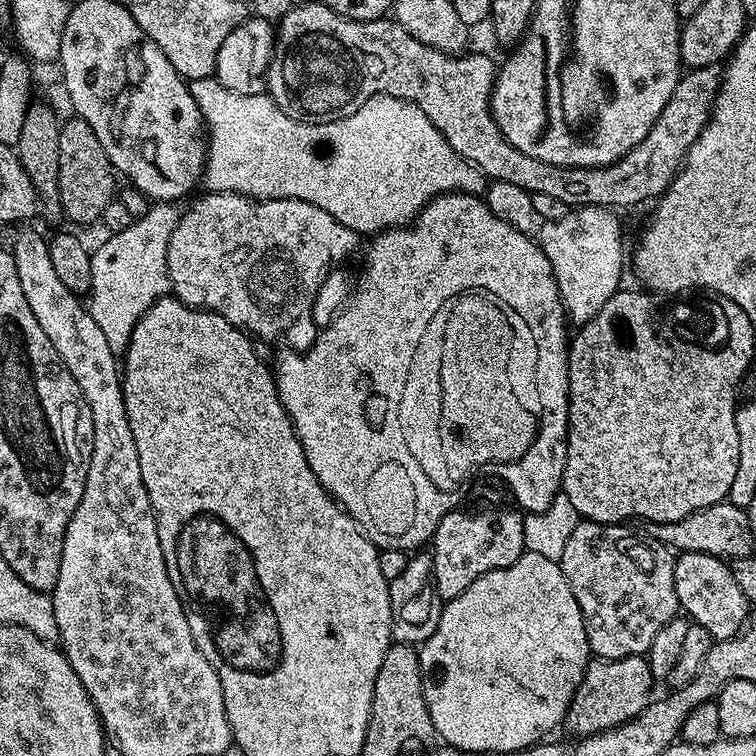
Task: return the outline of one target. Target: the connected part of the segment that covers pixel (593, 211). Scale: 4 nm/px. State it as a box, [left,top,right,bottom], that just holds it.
[519,206,626,326]

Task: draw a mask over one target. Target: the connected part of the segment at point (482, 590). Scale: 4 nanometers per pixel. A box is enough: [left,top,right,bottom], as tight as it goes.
[419,551,590,754]

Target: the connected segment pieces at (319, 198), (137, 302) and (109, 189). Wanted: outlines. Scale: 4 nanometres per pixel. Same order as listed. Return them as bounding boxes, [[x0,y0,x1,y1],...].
[[202,92,486,234],[86,202,182,350],[58,118,118,224]]

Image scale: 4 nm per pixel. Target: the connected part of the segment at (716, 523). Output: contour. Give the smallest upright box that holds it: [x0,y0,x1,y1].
[647,502,754,562]

